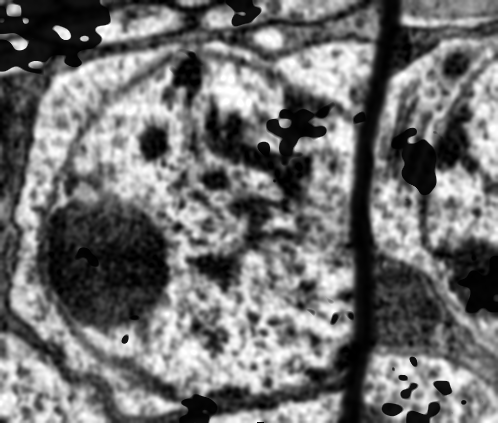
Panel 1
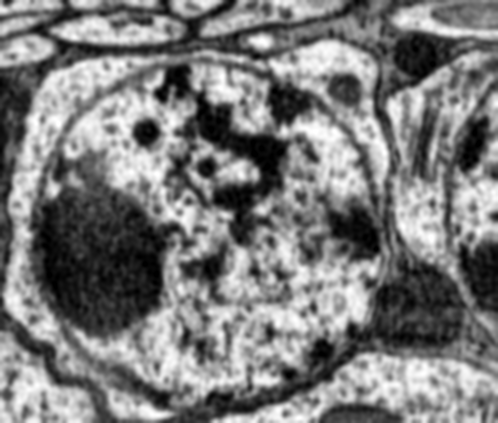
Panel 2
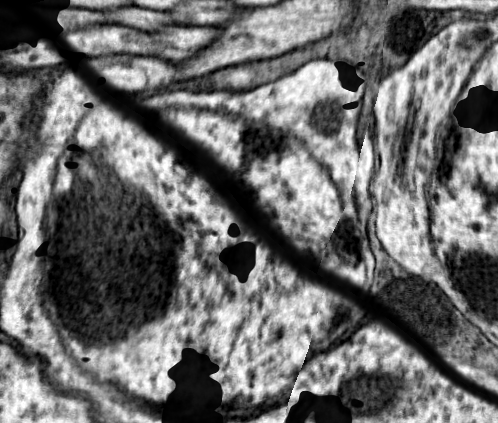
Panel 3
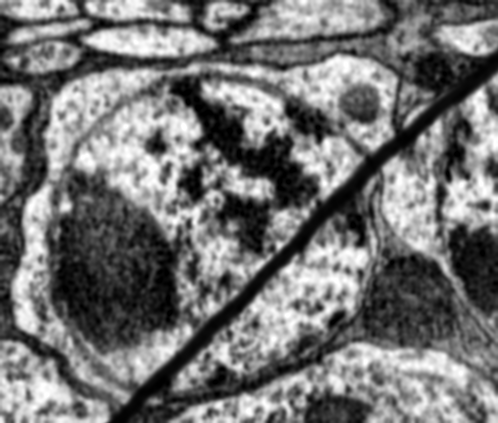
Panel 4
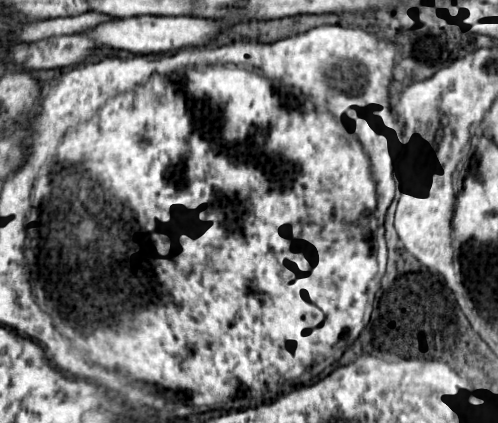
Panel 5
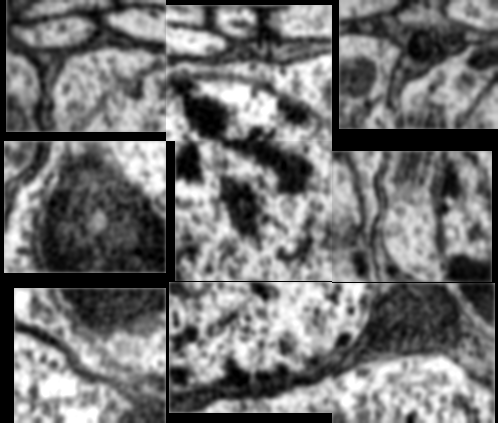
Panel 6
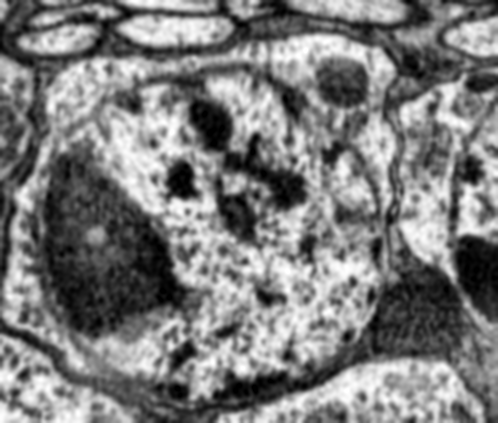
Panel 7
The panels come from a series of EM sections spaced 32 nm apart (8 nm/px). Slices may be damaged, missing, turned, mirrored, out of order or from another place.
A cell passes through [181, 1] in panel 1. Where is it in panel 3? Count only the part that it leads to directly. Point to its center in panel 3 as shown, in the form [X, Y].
[179, 44]

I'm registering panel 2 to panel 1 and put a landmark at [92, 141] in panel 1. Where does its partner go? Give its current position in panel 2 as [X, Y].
[82, 129]

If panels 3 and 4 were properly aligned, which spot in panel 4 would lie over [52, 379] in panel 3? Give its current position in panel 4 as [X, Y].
[70, 378]

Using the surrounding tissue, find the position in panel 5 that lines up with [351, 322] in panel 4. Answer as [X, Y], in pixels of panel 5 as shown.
[358, 336]

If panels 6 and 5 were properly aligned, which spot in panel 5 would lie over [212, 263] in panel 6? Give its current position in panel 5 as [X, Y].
[195, 263]

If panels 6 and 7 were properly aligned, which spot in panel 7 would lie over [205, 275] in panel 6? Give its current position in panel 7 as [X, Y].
[200, 276]

